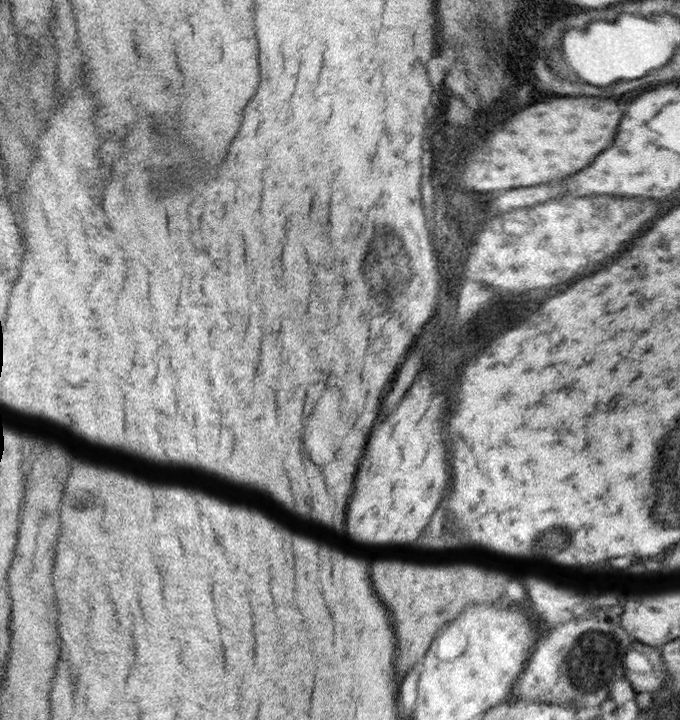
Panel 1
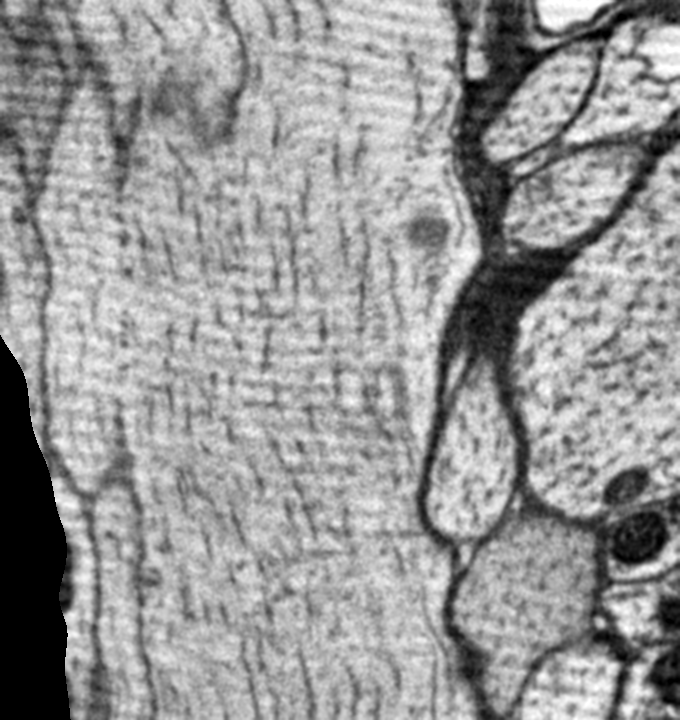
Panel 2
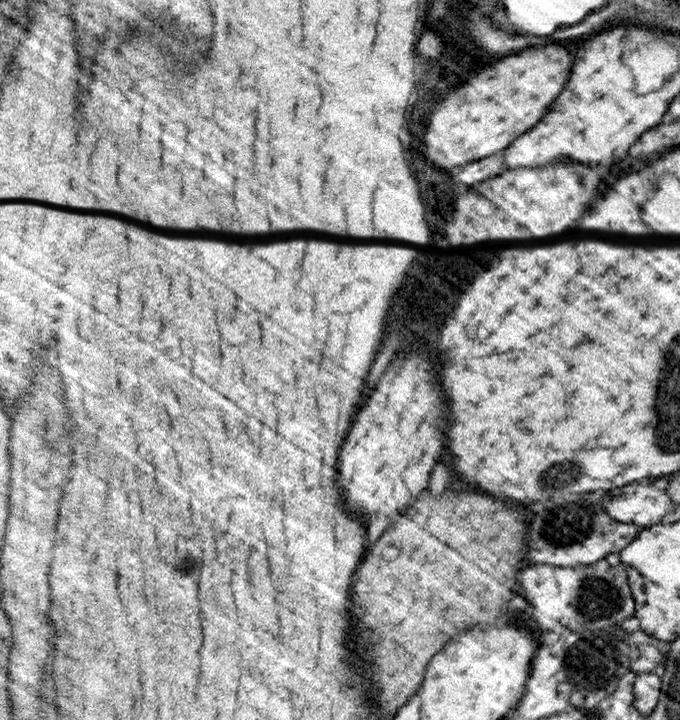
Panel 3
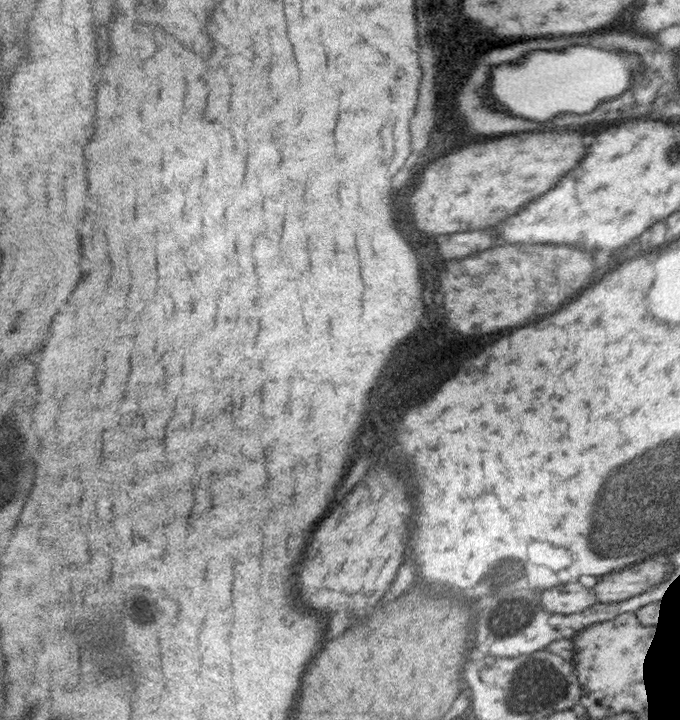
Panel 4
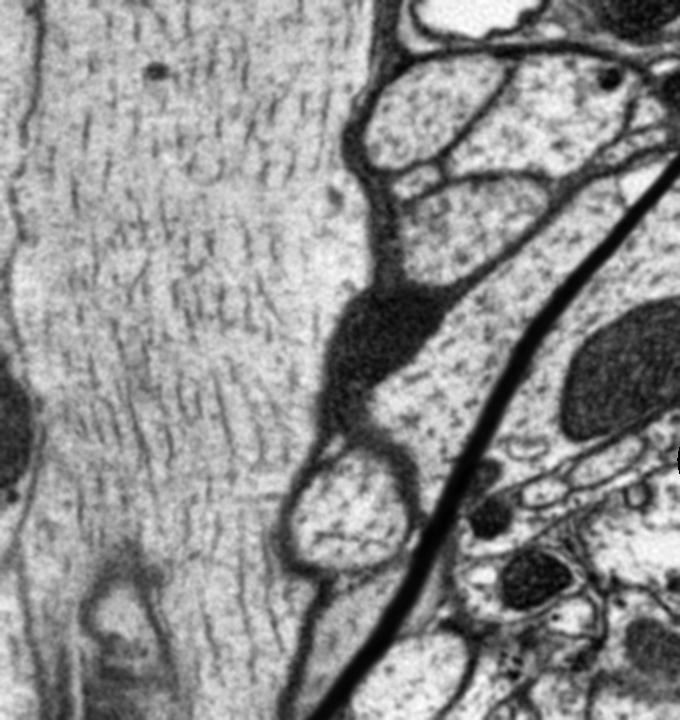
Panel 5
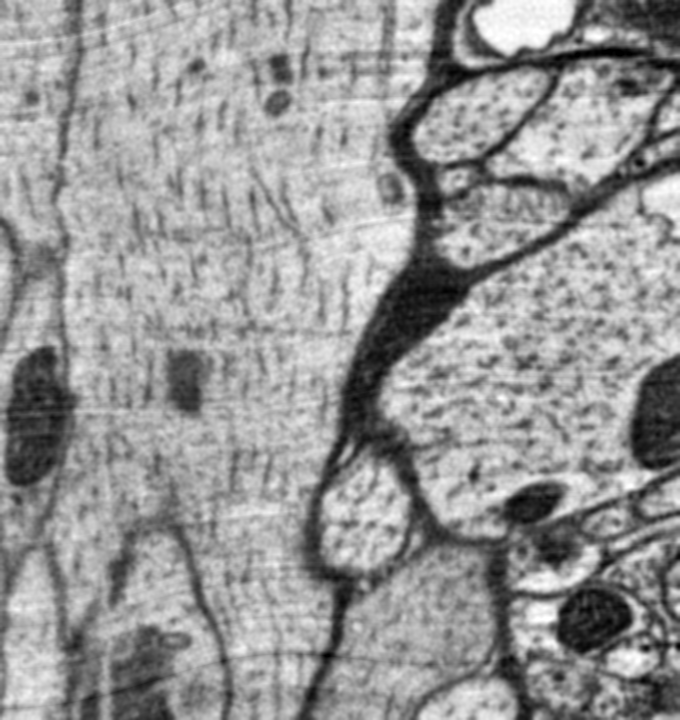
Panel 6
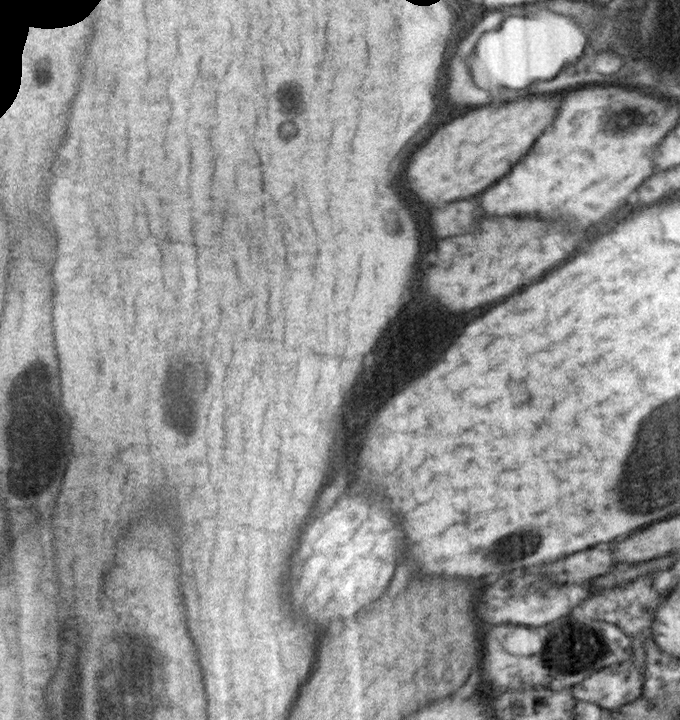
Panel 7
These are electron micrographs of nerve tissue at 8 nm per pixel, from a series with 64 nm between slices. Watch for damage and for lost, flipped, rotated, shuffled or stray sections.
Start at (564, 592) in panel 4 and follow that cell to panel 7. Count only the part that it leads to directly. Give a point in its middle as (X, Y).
(581, 568)

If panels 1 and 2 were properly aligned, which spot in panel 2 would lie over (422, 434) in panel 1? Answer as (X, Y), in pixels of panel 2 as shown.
(492, 399)

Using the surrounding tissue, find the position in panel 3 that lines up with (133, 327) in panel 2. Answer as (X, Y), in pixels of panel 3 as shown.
(81, 267)

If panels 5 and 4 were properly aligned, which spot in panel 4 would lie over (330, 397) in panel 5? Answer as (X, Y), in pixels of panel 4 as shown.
(355, 438)

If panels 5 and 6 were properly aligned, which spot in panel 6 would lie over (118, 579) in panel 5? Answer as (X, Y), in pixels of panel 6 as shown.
(153, 575)

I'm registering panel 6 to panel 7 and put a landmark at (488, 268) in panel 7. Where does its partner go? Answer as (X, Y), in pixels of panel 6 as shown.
(486, 234)

